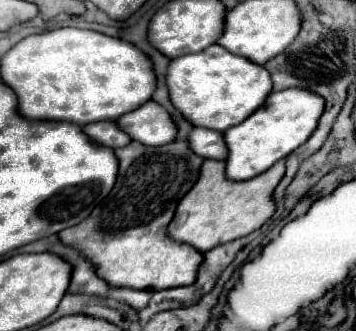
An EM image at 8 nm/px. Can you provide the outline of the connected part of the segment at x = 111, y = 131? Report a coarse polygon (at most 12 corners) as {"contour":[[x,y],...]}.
{"contour":[[114,121],[84,125],[100,145],[112,149],[130,143],[130,135]]}

